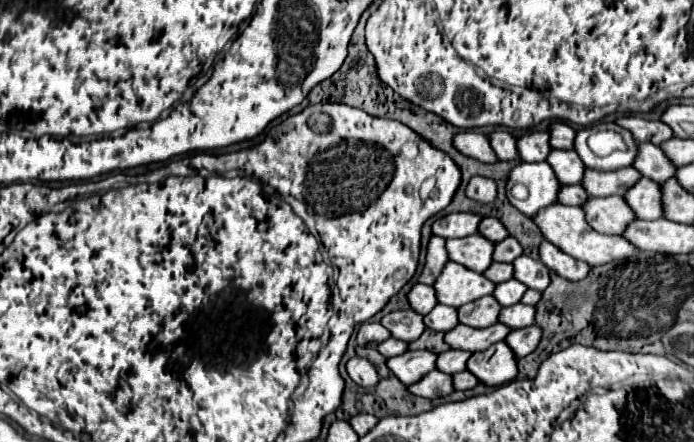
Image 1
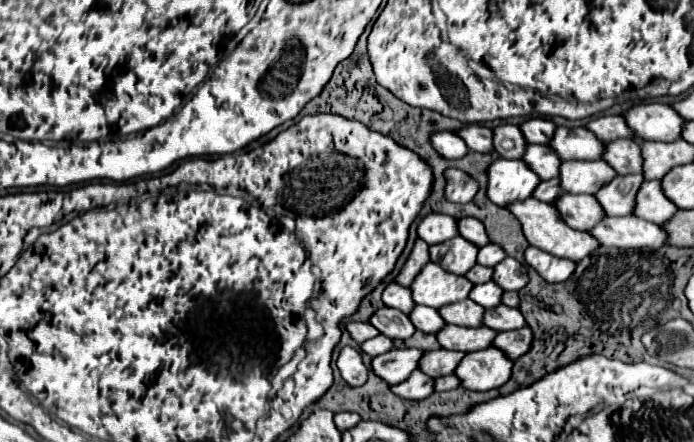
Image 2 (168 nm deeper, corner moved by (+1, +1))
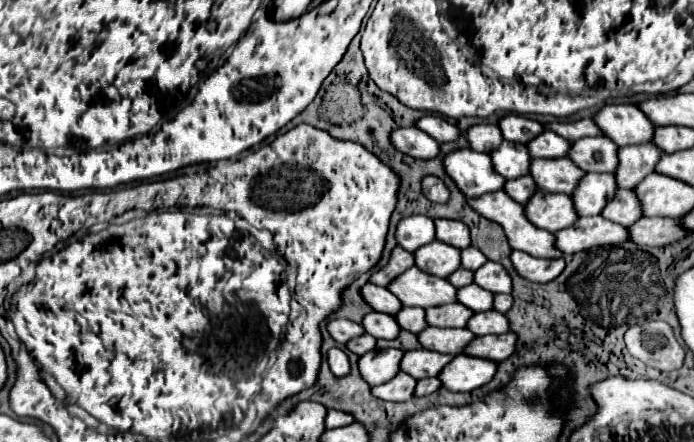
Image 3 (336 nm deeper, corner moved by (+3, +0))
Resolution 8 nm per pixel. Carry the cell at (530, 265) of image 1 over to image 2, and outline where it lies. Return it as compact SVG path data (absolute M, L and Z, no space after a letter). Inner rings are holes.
M504 258L494 266L492 282L496 282L502 290L520 290L528 282L526 266L522 266L514 258Z

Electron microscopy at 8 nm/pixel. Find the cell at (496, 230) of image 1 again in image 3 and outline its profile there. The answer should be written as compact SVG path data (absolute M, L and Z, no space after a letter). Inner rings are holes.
M436 219L436 239L458 247L458 249L466 249L468 245L472 245L470 239L470 229L462 223L462 221L452 221L452 219Z

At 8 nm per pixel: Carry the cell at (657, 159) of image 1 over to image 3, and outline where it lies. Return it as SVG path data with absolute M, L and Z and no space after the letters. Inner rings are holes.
M588 137L574 141L572 155L568 157L588 173L616 173L618 169L618 145L608 137Z

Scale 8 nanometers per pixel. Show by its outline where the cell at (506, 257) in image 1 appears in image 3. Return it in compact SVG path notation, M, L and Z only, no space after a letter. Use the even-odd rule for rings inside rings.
M466 247L466 249L462 251L462 267L464 267L464 269L476 271L476 269L480 269L486 261L488 261L488 259L486 259L486 257L482 255L482 251L476 249L476 247Z

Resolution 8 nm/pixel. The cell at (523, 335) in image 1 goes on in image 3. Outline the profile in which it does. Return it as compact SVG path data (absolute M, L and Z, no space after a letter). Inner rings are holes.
M512 331L504 335L484 335L484 337L478 337L476 343L472 343L472 347L468 347L468 351L464 353L500 363L500 361L506 361L516 351L516 341L518 341L518 335Z

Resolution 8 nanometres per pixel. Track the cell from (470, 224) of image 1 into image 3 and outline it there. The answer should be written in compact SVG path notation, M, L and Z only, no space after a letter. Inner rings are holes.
M426 215L404 217L398 223L396 239L398 239L398 245L400 247L404 247L406 251L412 251L414 253L418 247L436 241L436 225Z

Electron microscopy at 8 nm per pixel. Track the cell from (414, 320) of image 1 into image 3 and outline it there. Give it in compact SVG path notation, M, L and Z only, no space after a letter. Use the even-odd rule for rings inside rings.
M378 311L368 313L362 321L362 327L366 329L366 333L374 335L376 339L396 339L402 331L394 315L378 313Z

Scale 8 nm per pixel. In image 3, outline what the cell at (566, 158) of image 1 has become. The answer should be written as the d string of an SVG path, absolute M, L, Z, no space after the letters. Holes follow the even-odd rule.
M504 141L498 151L492 151L492 163L496 171L500 171L500 175L504 175L506 179L518 179L530 175L532 157L526 145Z

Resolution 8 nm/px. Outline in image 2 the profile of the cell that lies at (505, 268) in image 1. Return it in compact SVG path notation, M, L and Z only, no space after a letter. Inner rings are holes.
M476 264L474 268L470 268L468 274L464 274L470 282L474 284L484 284L484 282L490 282L492 280L492 268L486 268L486 266L480 266Z

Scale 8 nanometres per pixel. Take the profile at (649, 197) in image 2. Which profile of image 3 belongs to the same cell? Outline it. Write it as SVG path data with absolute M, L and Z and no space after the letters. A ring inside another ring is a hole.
M634 189L616 191L616 199L612 199L612 203L608 203L608 207L604 207L602 217L610 219L614 223L626 225L626 227L634 225L642 217L640 199L636 197L636 191Z

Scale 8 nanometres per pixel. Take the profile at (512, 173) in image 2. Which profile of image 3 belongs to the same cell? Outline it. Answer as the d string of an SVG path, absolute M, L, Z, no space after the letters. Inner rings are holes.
M458 149L444 159L446 173L456 181L460 191L468 199L482 197L504 189L506 177L494 171L488 153L476 153L472 149Z

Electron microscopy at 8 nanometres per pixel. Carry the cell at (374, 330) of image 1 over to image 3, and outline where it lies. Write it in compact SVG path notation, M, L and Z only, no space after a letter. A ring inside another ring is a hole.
M336 319L336 321L330 321L328 323L328 331L330 335L338 341L338 343L348 343L350 339L356 339L360 335L364 335L364 327L354 323L354 321L348 321L348 319Z

